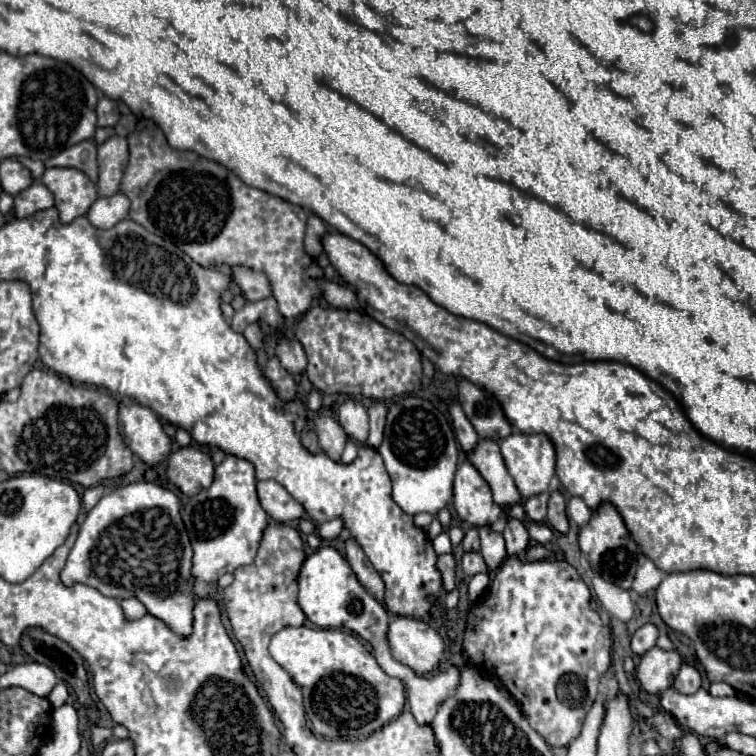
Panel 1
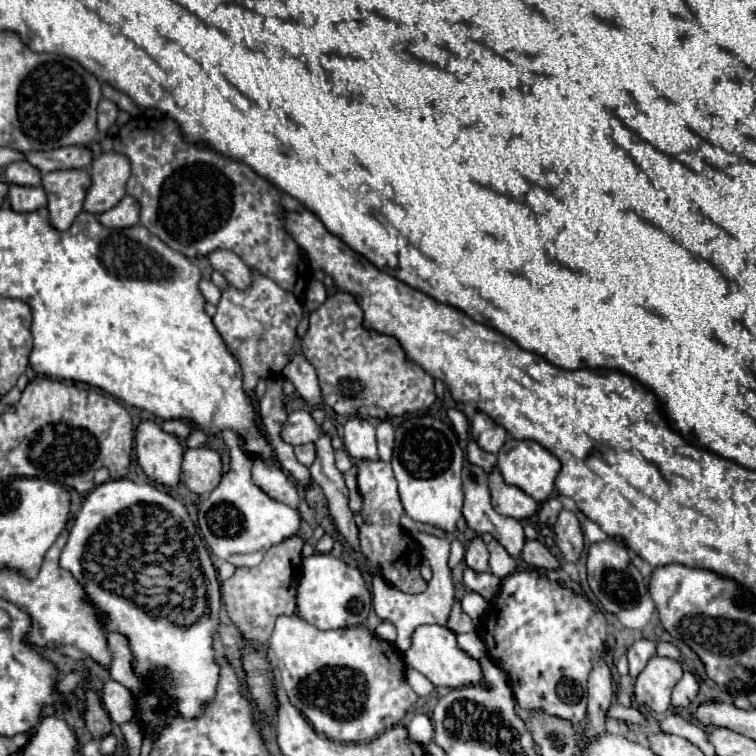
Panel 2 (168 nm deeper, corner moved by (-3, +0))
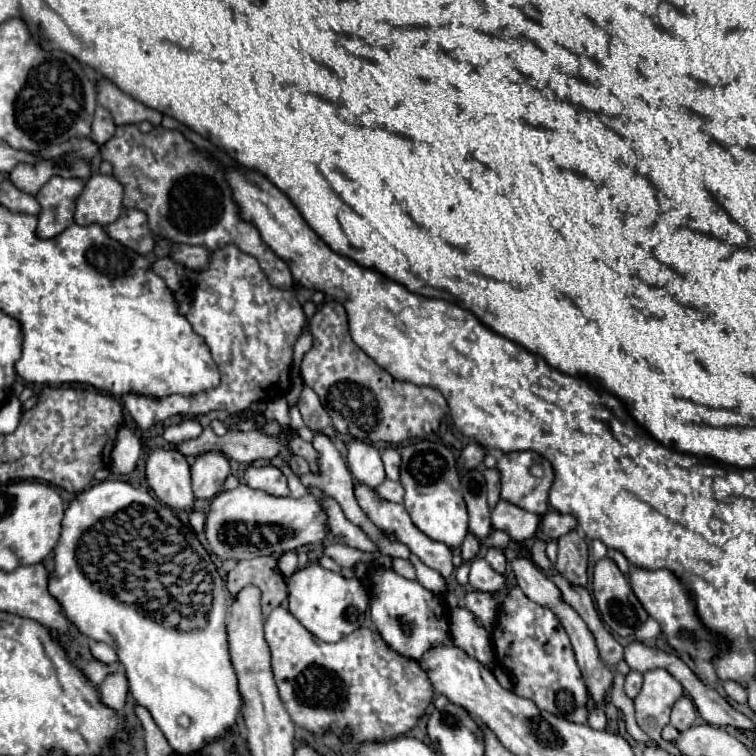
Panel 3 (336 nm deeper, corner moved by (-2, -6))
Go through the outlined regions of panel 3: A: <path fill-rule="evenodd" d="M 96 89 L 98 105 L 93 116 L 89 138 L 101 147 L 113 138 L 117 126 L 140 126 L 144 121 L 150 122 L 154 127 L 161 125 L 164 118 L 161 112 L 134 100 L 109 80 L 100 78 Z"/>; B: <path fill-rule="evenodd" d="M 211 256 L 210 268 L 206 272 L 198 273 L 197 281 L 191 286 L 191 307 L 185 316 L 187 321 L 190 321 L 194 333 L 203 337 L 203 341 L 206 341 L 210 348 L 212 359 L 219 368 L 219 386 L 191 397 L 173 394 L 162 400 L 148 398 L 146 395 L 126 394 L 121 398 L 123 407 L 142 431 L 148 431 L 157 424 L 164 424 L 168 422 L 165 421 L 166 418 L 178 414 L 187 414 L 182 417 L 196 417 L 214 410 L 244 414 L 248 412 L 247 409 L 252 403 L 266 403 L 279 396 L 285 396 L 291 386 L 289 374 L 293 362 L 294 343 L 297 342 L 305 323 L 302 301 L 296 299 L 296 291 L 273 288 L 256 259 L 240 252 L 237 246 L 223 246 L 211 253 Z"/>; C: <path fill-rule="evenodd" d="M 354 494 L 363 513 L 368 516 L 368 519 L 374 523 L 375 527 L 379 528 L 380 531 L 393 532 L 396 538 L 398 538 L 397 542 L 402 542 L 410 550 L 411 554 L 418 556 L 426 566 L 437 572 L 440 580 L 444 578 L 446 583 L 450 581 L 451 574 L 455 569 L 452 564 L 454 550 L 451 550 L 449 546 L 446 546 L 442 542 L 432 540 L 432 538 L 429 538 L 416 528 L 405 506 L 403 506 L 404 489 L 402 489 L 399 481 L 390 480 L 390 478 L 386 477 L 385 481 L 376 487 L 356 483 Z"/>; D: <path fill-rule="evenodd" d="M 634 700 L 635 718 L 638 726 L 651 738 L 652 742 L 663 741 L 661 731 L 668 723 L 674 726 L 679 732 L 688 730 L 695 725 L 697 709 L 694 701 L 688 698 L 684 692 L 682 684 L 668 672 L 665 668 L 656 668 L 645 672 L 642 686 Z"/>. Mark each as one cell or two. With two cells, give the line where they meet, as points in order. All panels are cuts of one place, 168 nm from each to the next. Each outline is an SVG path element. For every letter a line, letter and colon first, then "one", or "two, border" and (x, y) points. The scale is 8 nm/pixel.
A: two, border (98, 104), (102, 105), (109, 112), (116, 126)
B: one
C: two, border (371, 487), (372, 492), (377, 498), (402, 503)
D: two, border (684, 692), (671, 706), (670, 722)

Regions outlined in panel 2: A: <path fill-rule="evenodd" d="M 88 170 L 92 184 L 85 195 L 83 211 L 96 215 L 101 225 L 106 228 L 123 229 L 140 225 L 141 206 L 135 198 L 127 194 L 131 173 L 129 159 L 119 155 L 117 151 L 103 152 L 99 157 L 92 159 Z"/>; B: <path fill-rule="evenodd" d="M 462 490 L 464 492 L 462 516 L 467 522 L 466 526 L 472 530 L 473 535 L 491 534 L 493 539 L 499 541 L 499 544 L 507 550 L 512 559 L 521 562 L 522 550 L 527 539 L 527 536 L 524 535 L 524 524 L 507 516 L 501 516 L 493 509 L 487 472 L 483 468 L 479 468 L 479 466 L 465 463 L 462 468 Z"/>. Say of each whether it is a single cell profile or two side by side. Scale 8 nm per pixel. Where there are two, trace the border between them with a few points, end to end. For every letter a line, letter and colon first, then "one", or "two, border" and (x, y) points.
A: two, border (126, 193), (112, 207), (102, 211), (97, 216)
B: one

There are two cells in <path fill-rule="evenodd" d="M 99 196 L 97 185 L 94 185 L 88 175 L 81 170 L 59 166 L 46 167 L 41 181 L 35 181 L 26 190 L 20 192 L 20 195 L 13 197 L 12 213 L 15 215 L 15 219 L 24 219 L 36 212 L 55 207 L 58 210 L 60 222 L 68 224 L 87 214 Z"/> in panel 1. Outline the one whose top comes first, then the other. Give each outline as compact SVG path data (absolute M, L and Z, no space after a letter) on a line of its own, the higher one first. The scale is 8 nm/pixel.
M46 167L41 183L52 192L55 208L62 224L87 214L100 193L97 185L81 170L67 167Z
M35 181L20 195L13 197L13 215L15 219L29 218L36 212L55 207L55 198L52 192L41 181Z

